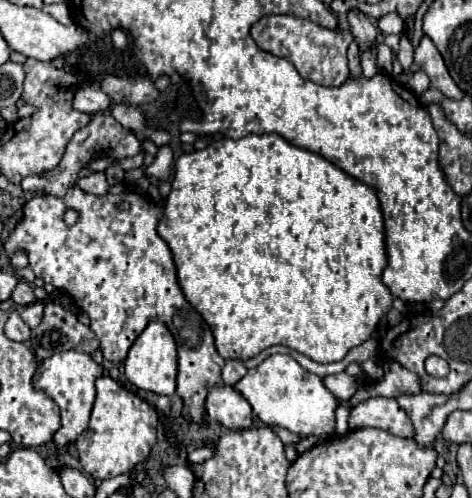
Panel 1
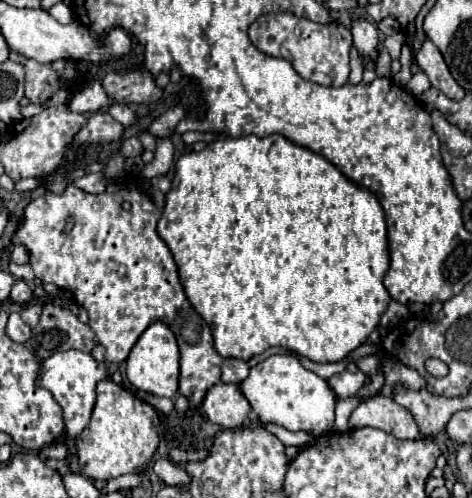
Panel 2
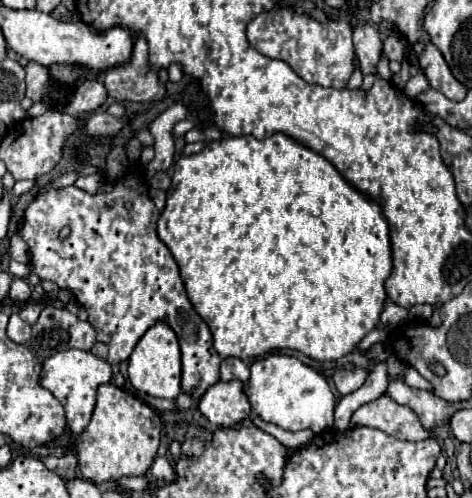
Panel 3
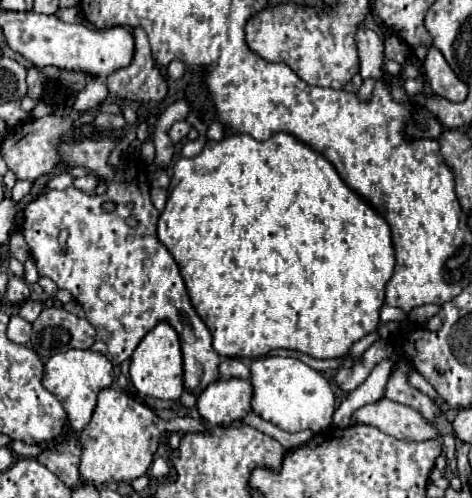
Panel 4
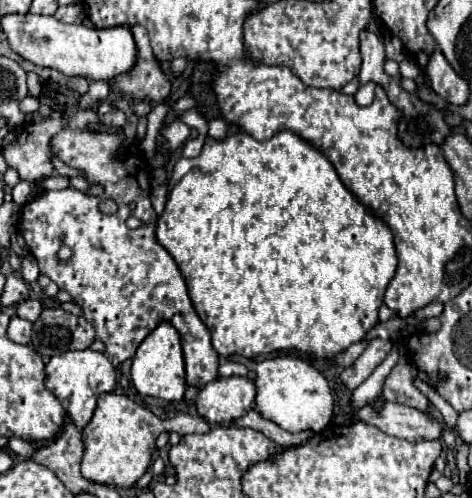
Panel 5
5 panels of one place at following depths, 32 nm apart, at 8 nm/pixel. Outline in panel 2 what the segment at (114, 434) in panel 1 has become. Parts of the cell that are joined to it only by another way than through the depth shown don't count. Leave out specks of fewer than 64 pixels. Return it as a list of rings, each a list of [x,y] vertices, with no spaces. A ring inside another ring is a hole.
[[[104,380],[96,388],[98,398],[88,428],[76,438],[80,472],[92,480],[112,480],[122,474],[142,474],[158,448],[160,418],[156,410],[126,392],[112,380]]]

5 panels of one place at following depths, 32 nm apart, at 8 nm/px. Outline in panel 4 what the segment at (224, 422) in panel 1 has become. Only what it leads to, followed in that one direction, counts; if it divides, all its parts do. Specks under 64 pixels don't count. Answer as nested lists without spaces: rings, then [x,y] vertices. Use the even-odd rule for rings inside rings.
[[[242,378],[216,380],[204,388],[198,396],[198,412],[210,426],[222,426],[242,420],[250,410],[252,402],[252,382]]]

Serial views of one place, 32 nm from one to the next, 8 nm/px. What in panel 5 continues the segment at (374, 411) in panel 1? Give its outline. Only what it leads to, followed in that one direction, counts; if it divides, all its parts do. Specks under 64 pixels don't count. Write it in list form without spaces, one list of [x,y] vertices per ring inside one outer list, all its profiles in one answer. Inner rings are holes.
[[[386,402],[380,412],[374,412],[370,406],[364,406],[358,410],[354,418],[372,422],[386,434],[392,434],[396,438],[404,438],[410,442],[442,438],[442,424],[436,418],[402,404]]]

